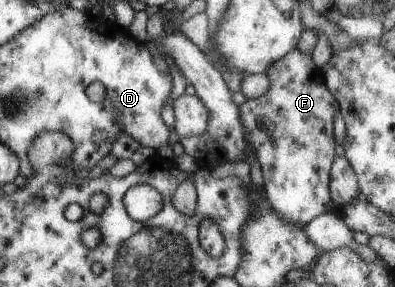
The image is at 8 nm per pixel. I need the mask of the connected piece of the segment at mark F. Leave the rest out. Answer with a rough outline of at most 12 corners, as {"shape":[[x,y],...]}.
{"shape":[[298,48],[239,105],[272,209],[332,211],[339,102]]}

